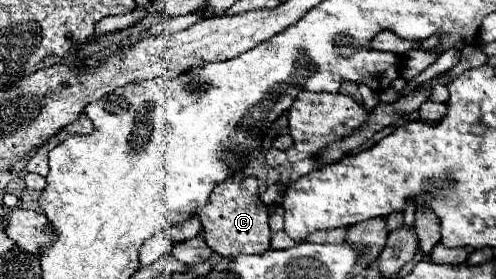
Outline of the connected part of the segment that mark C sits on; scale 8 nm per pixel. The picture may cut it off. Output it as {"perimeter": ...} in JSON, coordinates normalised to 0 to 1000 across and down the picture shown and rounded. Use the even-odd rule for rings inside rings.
{"perimeter":[[[466,634],[438,663],[421,706],[421,728],[397,749],[397,778],[409,799],[413,871],[425,900],[446,921],[474,921],[486,907],[534,907],[542,892],[546,828],[542,828],[542,771],[538,742],[526,728],[518,699],[518,642],[494,634],[486,649],[470,649]]]}

